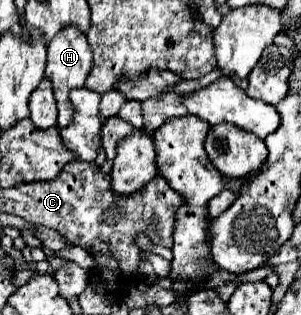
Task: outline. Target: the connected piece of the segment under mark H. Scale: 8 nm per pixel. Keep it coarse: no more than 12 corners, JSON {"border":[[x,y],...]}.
{"border":[[76,26],[48,44],[46,78],[58,128],[72,120],[70,90],[84,86],[92,52]]}

